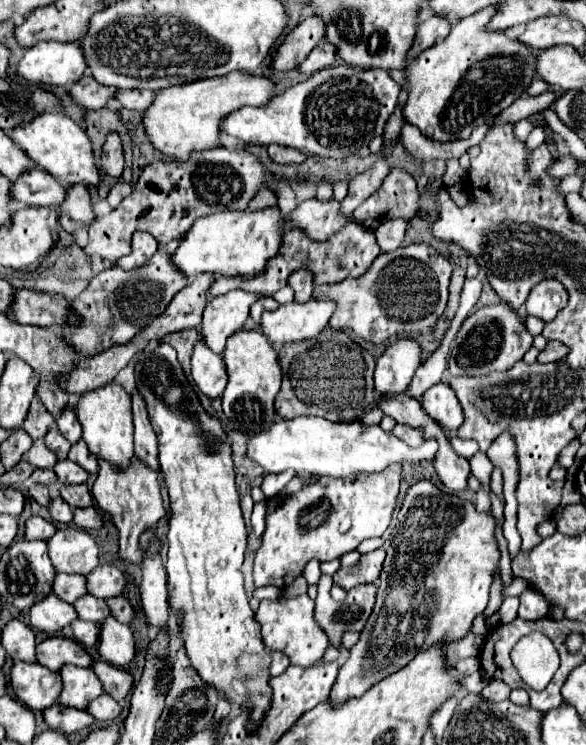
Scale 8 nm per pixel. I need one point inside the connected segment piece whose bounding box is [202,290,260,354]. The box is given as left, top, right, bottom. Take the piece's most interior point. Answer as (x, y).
(224, 315)

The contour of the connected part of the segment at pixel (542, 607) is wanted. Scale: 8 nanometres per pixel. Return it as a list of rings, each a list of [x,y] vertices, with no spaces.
[[[528,588],[520,594],[520,608],[518,608],[518,616],[524,620],[540,620],[544,616],[548,616],[550,612],[550,604],[546,604],[546,600],[542,600],[542,596],[538,596],[538,592],[534,592],[534,588]]]

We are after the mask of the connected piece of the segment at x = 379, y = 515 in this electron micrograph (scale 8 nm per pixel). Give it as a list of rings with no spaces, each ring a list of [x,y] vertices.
[[[392,464],[392,466],[388,466],[384,472],[378,472],[378,474],[356,474],[356,476],[352,476],[352,480],[350,480],[350,478],[346,478],[346,480],[342,480],[342,478],[320,478],[316,484],[312,484],[312,486],[308,486],[308,488],[302,488],[300,492],[296,492],[296,494],[292,494],[292,496],[288,496],[288,498],[282,498],[280,504],[278,504],[278,508],[276,508],[272,514],[266,516],[266,532],[264,532],[264,536],[262,536],[262,546],[256,550],[256,558],[254,558],[254,582],[256,582],[256,586],[274,584],[274,586],[286,588],[294,578],[298,578],[298,576],[302,574],[302,570],[304,570],[304,566],[306,566],[306,562],[308,562],[310,558],[318,558],[320,562],[330,562],[330,560],[334,560],[334,558],[340,558],[340,556],[346,554],[346,552],[352,552],[362,540],[382,536],[384,530],[386,530],[388,524],[390,524],[392,510],[394,510],[396,498],[398,498],[398,488],[400,488],[400,464]]]

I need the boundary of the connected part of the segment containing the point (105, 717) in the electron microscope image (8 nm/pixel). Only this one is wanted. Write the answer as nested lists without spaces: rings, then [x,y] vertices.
[[[108,694],[98,696],[98,700],[92,700],[86,706],[86,712],[90,712],[94,718],[98,718],[102,722],[112,722],[120,714],[120,710],[122,710],[122,706]]]

